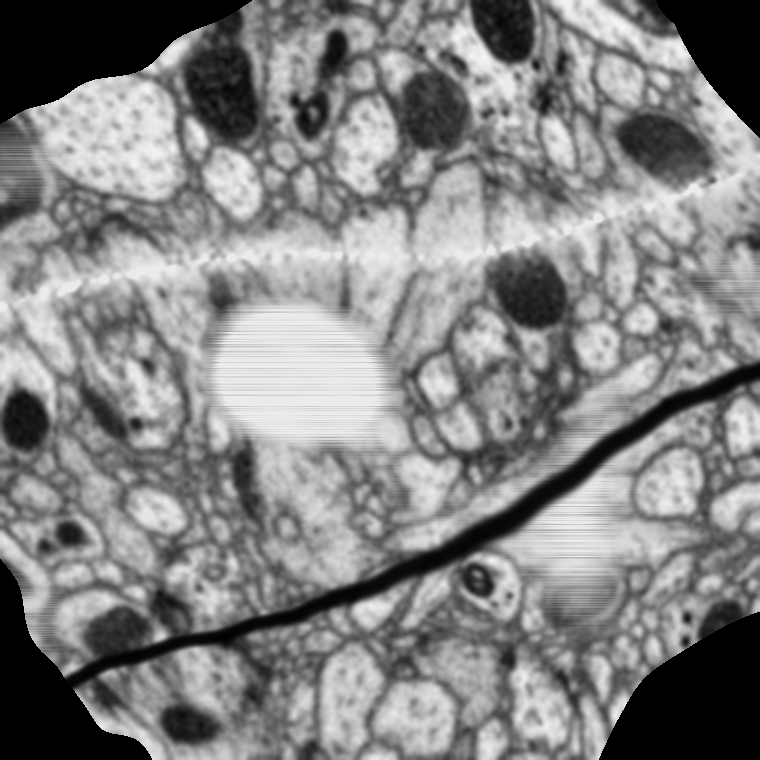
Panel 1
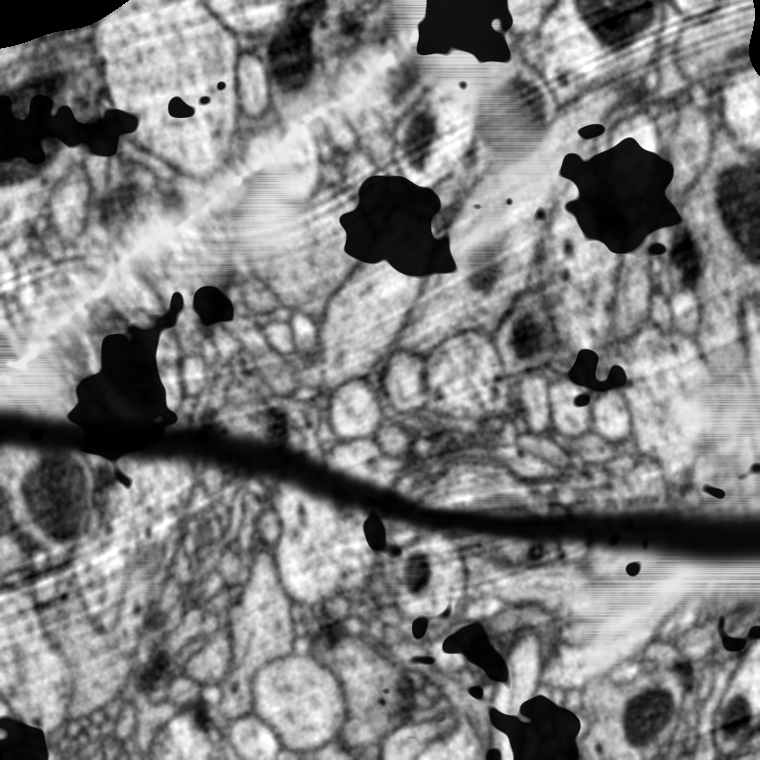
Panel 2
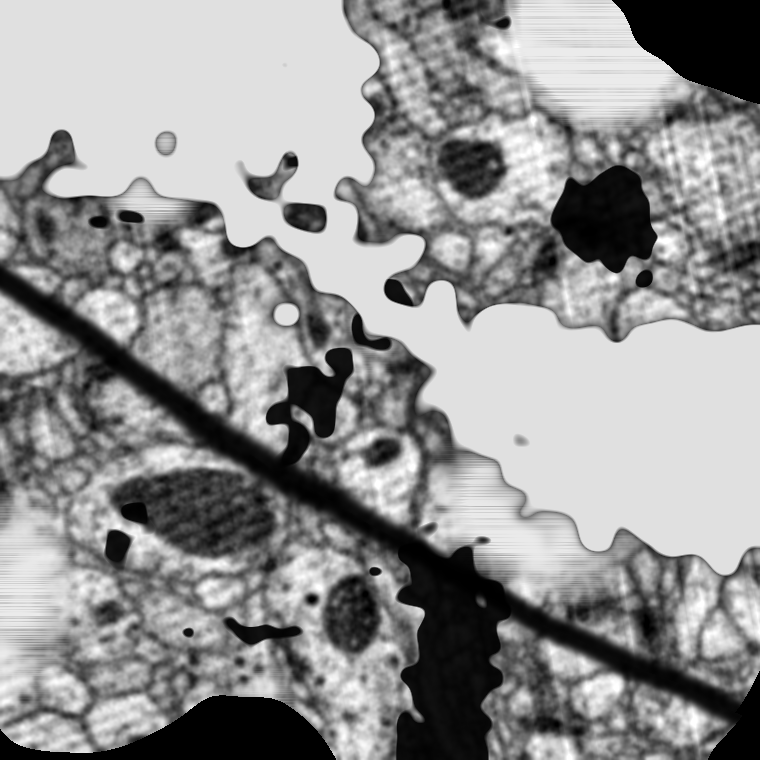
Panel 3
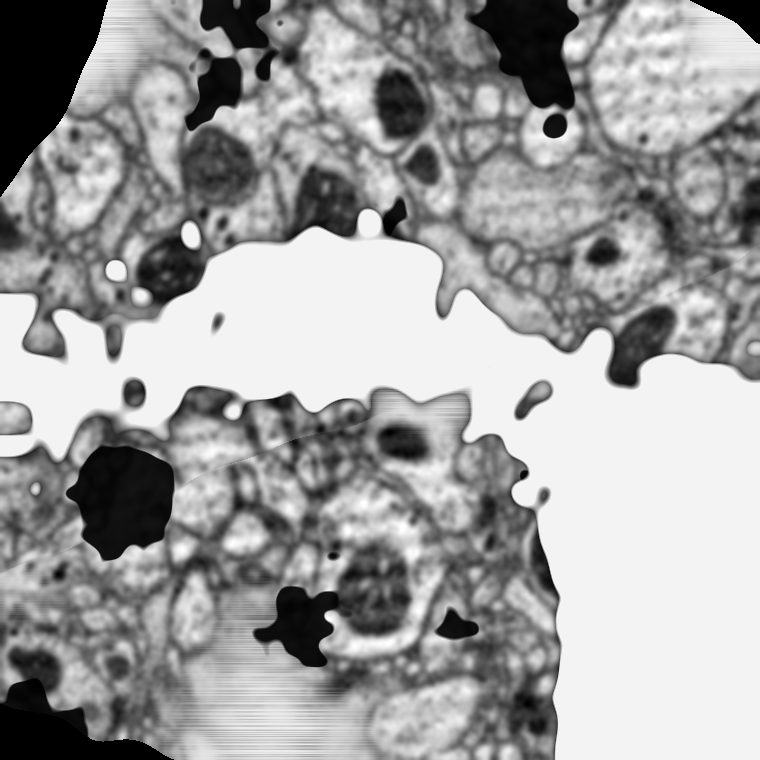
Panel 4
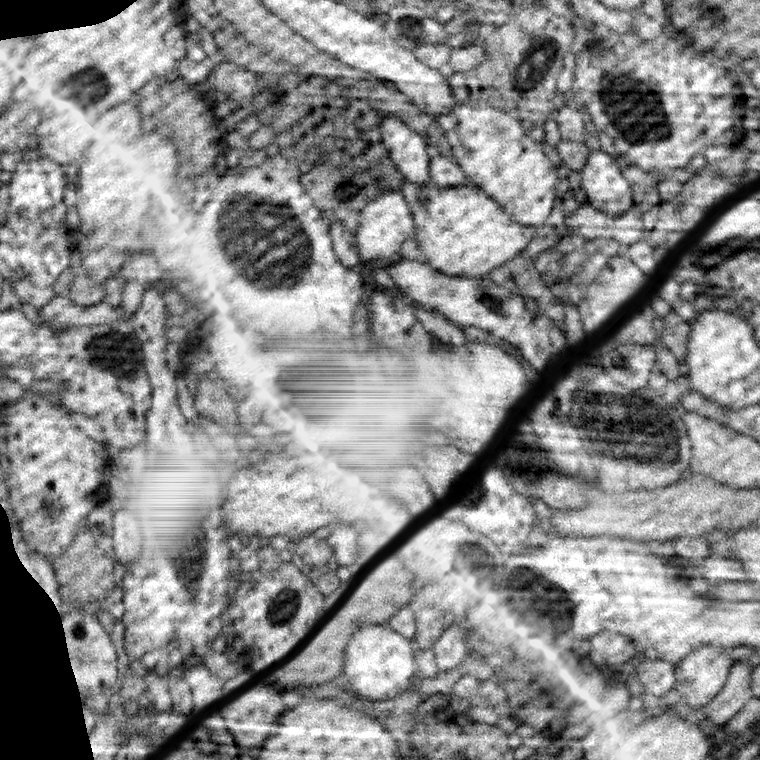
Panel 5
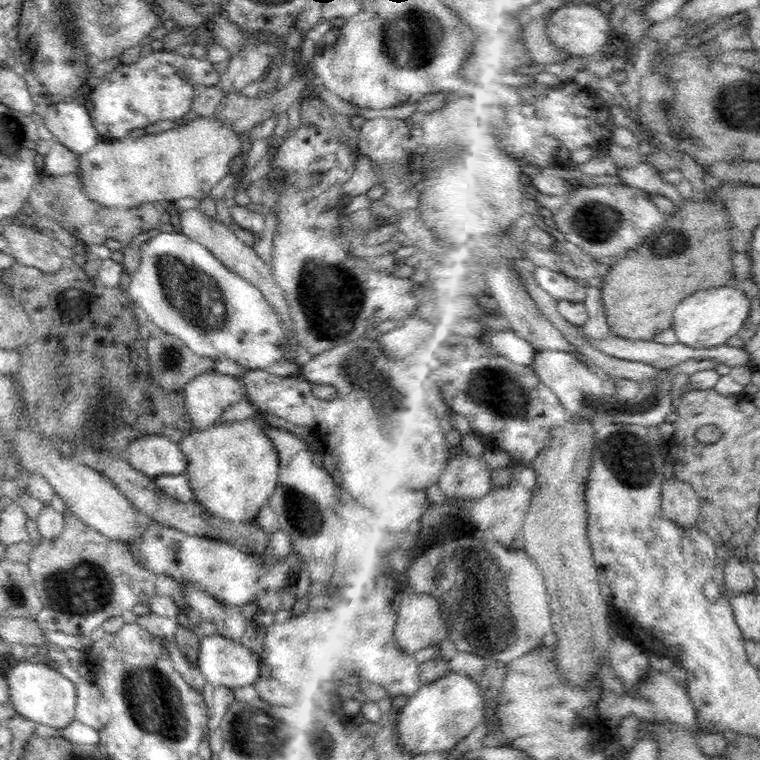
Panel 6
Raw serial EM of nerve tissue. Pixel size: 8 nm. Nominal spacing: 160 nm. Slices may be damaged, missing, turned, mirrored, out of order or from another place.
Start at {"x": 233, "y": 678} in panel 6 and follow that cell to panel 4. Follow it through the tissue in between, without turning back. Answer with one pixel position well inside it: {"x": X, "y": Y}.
{"x": 88, "y": 433}

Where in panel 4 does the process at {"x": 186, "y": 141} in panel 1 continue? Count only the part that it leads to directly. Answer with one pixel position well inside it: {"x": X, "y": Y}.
{"x": 577, "y": 40}

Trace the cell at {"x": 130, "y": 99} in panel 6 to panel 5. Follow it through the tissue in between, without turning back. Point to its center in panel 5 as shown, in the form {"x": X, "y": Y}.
{"x": 30, "y": 252}

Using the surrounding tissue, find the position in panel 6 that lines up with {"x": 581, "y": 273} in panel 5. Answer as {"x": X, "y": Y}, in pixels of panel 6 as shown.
{"x": 273, "y": 623}

